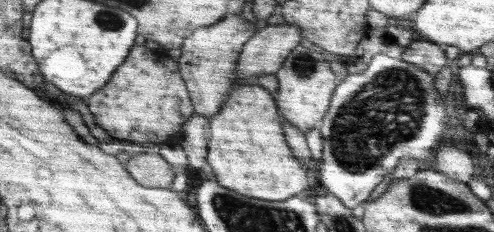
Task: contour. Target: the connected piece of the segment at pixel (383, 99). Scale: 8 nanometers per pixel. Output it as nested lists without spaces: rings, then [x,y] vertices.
[[[385,54],[375,56],[361,74],[345,77],[336,86],[328,110],[317,125],[323,142],[322,159],[314,176],[321,182],[315,186],[325,186],[351,210],[374,198],[390,180],[401,160],[429,160],[442,145],[446,145],[445,136],[453,132],[453,100],[446,100],[446,96],[436,90],[436,76],[416,64]]]

